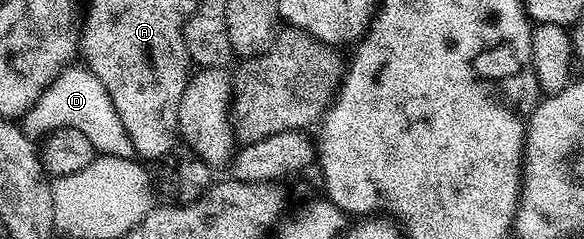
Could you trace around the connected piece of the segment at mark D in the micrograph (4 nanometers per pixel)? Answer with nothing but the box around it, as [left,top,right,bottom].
[22,68,136,158]

